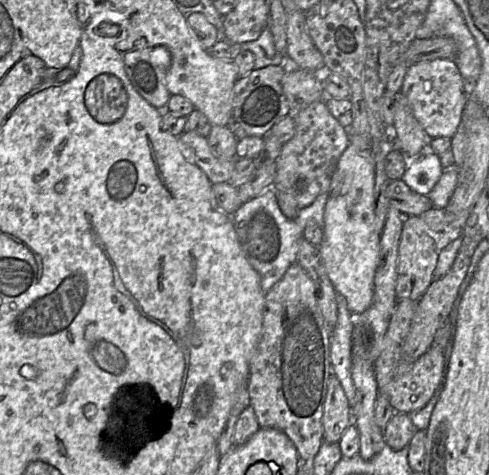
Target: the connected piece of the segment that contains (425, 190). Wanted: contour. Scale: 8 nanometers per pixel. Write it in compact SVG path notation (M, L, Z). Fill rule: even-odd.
M424 152L413 160L408 160L402 181L415 193L428 195L440 179L444 169L439 156Z

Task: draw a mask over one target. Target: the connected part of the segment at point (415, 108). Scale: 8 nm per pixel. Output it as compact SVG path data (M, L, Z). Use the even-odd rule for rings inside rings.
M437 58L410 65L400 92L407 98L413 115L431 140L440 137L452 139L467 101L467 83L454 59Z

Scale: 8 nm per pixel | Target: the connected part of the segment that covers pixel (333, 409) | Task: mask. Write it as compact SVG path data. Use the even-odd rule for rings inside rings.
M331 375L322 416L323 440L329 443L339 442L351 422L352 415L348 399L338 378Z

